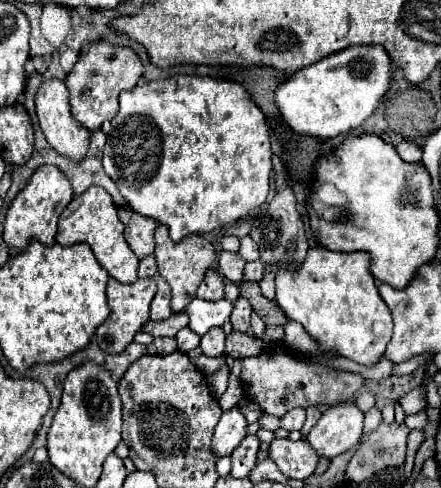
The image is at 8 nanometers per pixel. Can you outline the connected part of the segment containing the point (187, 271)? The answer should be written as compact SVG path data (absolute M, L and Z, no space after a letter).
M157 226L155 230L155 258L157 258L157 268L161 272L161 276L169 282L173 298L171 298L171 308L173 312L183 312L183 308L195 298L197 286L201 284L205 272L209 270L209 266L213 264L213 260L217 258L217 252L213 250L211 242L207 242L203 236L199 234L191 234L185 236L181 242L173 242L169 238L169 232L165 226Z

